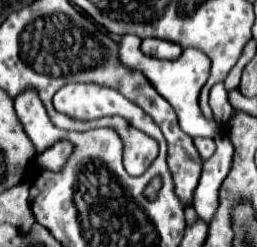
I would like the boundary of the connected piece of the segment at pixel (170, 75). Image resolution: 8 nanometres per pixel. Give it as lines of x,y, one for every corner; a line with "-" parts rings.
185,48
177,60
159,60
159,58
149,58
149,56
139,56
135,60
135,68
141,70
149,78
149,82
155,86
155,90
173,106
181,130
189,134
191,138
195,136
215,138
219,132
219,126
215,124
215,120
203,118
203,114
199,112
199,104
197,104
199,90
209,78
209,64
211,62
207,60
207,56
197,48

